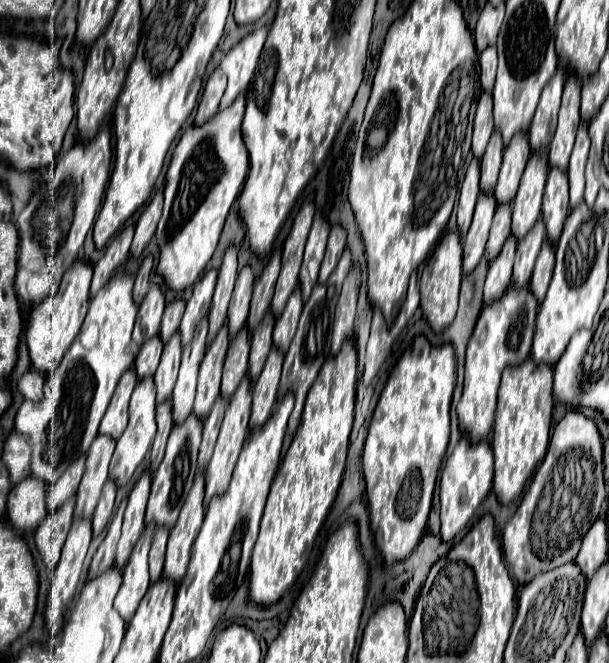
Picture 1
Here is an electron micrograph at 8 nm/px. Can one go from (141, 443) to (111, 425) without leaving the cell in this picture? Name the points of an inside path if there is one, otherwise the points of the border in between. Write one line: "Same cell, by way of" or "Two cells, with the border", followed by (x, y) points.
Two cells, with the border (116, 440), (121, 437), (122, 432), (125, 432), (127, 428), (131, 395), (140, 380)

